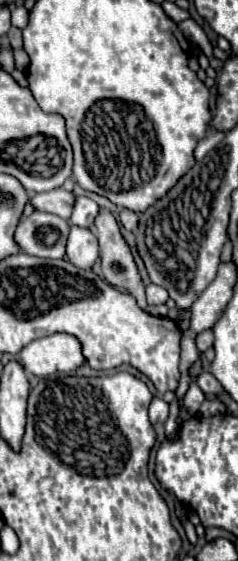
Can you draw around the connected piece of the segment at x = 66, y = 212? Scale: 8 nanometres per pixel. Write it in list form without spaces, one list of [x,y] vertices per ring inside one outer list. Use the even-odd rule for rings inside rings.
[[[63,187],[53,189],[53,191],[45,191],[45,193],[37,193],[31,199],[33,207],[37,211],[47,211],[53,215],[59,215],[63,219],[69,219],[73,213],[73,205],[75,205],[75,195],[71,191],[65,191]]]

